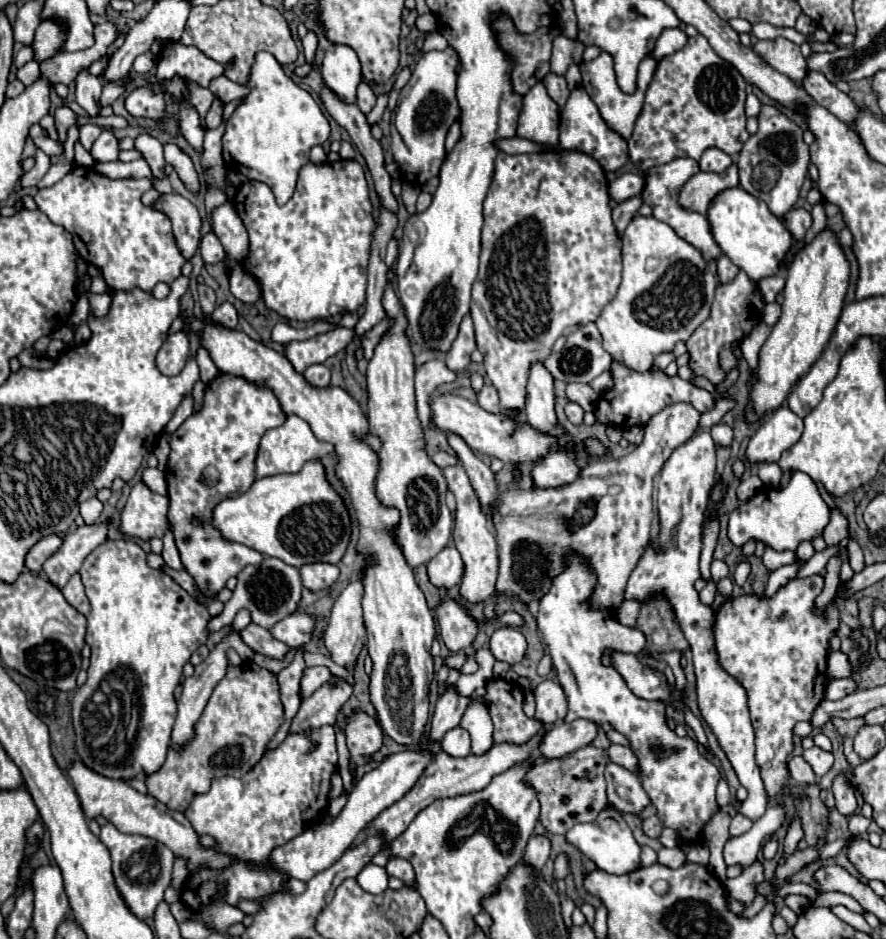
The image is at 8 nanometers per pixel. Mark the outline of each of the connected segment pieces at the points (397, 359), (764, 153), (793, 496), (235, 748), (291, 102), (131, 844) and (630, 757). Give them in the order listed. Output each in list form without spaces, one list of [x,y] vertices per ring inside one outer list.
[[[388,269],[388,283],[382,297],[384,311],[392,325],[380,339],[374,349],[374,357],[368,361],[368,419],[370,433],[382,439],[380,449],[380,471],[376,481],[378,499],[384,505],[392,505],[400,509],[402,521],[396,529],[398,543],[402,545],[404,557],[410,567],[424,565],[440,553],[450,535],[452,535],[452,515],[446,507],[446,479],[442,471],[432,463],[426,453],[426,443],[422,435],[422,427],[416,415],[416,399],[414,399],[414,359],[410,351],[408,339],[408,321],[404,307],[394,289],[394,273]]]
[[[762,105],[758,131],[750,135],[738,155],[738,177],[744,191],[762,199],[776,217],[784,217],[798,201],[798,191],[808,175],[810,155],[802,139],[804,129],[788,119],[776,105]]]
[[[792,471],[790,473],[790,481],[784,489],[760,489],[750,501],[742,503],[736,511],[730,513],[730,523],[728,523],[728,537],[734,545],[744,545],[748,539],[760,539],[764,541],[766,545],[770,545],[772,549],[776,551],[796,551],[798,543],[808,539],[812,541],[814,537],[822,535],[822,529],[828,525],[828,519],[830,519],[830,509],[828,505],[824,503],[820,491],[818,491],[818,485],[802,471]]]
[[[244,661],[244,665],[230,665],[226,677],[214,687],[208,705],[196,725],[194,741],[182,751],[168,751],[162,769],[146,777],[148,793],[170,805],[170,809],[184,811],[196,795],[210,789],[210,783],[218,777],[246,775],[264,755],[264,745],[276,735],[284,723],[284,709],[280,701],[280,691],[276,675],[268,669],[258,667],[254,661]]]
[[[258,51],[254,55],[254,63],[252,63],[250,75],[248,75],[248,81],[244,85],[250,89],[250,93],[242,97],[242,103],[230,115],[230,119],[226,123],[226,131],[222,135],[224,159],[226,159],[226,165],[228,165],[228,159],[234,159],[242,167],[242,171],[248,179],[266,183],[274,191],[278,203],[284,205],[294,193],[294,187],[298,181],[298,171],[308,163],[310,149],[314,145],[322,145],[328,141],[330,125],[328,125],[328,119],[324,117],[322,109],[314,101],[314,97],[306,89],[302,89],[298,83],[294,83],[292,77],[288,77],[284,73],[282,65],[268,51]]]
[[[112,823],[102,827],[100,841],[106,845],[112,857],[112,873],[130,911],[140,917],[152,917],[158,901],[164,899],[164,891],[172,881],[172,867],[174,867],[174,853],[166,849],[162,843],[156,843],[144,835],[126,835],[120,833]]]
[[[610,745],[608,749],[604,749],[608,761],[612,763],[618,763],[630,771],[638,771],[638,759],[636,755],[632,753],[630,747],[624,747],[624,745]]]

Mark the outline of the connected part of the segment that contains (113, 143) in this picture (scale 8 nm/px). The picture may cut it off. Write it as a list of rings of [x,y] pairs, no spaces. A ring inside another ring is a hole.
[[[102,131],[102,135],[94,141],[90,155],[94,161],[116,161],[118,159],[118,139],[110,131]]]

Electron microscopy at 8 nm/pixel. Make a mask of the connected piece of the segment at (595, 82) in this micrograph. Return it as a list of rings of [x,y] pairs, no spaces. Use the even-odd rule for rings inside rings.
[[[602,51],[594,61],[590,63],[582,63],[580,65],[580,71],[582,71],[582,87],[590,93],[592,101],[598,105],[604,121],[618,133],[622,133],[624,139],[630,137],[632,129],[634,129],[634,123],[642,111],[642,105],[644,105],[644,95],[646,95],[646,89],[652,81],[652,75],[654,75],[654,69],[656,69],[656,61],[648,55],[646,59],[642,59],[640,67],[638,67],[638,91],[634,95],[626,95],[620,91],[618,83],[616,83],[616,75],[614,75],[614,61],[612,61],[612,55]]]

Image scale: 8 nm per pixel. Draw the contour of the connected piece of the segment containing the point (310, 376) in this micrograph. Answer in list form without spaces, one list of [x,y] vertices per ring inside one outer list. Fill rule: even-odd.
[[[310,365],[304,371],[304,377],[314,387],[328,387],[330,385],[330,369],[326,365]]]

